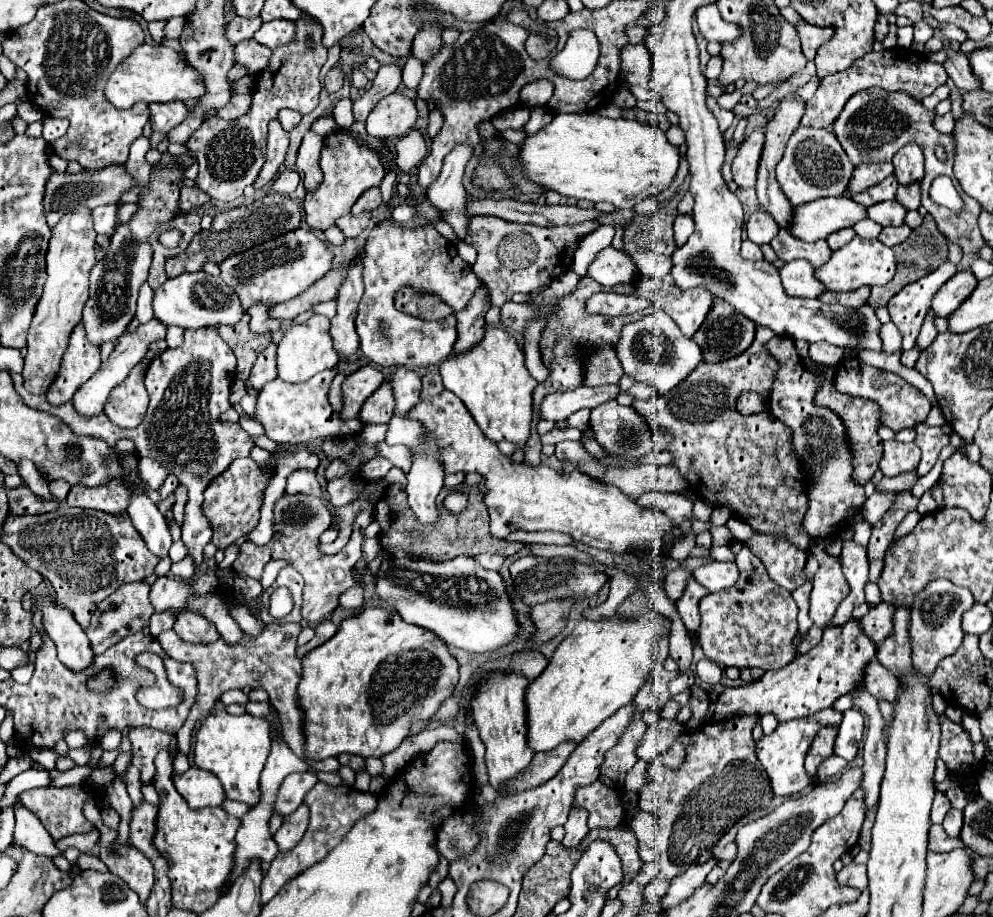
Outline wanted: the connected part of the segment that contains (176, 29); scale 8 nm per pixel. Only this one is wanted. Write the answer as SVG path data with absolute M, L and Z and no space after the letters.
M169 18L167 24L165 24L165 38L179 40L183 26L185 26L185 18Z

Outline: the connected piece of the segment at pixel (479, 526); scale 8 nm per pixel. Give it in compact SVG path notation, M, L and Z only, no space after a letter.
M391 484L383 498L377 502L375 512L373 512L373 520L379 522L381 530L379 530L379 544L385 552L389 552L391 556L397 556L399 552L407 554L409 558L417 558L417 560L431 560L431 562L443 562L443 560L451 560L459 554L467 554L467 556L479 556L479 554L501 554L505 558L519 554L525 544L523 542L509 542L509 540L499 540L493 538L489 532L489 512L483 504L483 492L477 486L459 486L459 492L467 492L469 494L469 508L465 512L461 512L459 516L451 516L445 512L443 508L443 498L451 492L451 488L443 488L439 498L437 498L437 508L439 508L439 520L435 524L435 538L429 538L427 530L429 526L417 524L417 518L413 516L413 510L407 504L407 496L405 490L399 484Z

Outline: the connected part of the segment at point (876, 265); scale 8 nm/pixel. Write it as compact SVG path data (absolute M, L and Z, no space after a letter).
M855 238L853 242L845 244L843 248L835 250L831 260L817 268L817 278L833 292L849 292L857 290L861 286L877 286L877 284L887 284L897 272L897 260L895 254L889 246L881 244L881 240L865 240L865 238Z

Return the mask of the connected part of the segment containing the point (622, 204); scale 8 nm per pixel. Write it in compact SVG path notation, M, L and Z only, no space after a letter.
M593 112L583 114L555 114L553 122L541 128L537 134L527 136L523 150L519 152L519 164L527 178L541 188L555 190L563 196L589 202L611 202L617 210L633 208L645 198L659 196L671 186L679 170L679 146L673 146L665 132L655 124L645 124L627 118L605 118Z

